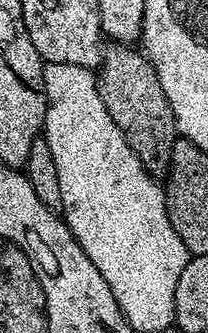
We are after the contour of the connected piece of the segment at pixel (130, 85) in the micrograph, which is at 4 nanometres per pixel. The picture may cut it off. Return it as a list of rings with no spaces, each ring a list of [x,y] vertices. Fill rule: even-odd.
[[[110,44],[105,47],[101,55],[102,67],[97,67],[96,77],[100,100],[104,100],[104,108],[108,108],[108,116],[116,120],[116,128],[124,132],[132,152],[144,164],[146,171],[159,180],[165,179],[170,173],[170,161],[172,160],[172,148],[179,137],[178,128],[174,125],[174,113],[168,104],[168,96],[164,96],[164,88],[160,88],[160,76],[156,76],[156,68],[150,63],[149,58],[141,49],[130,44]]]

